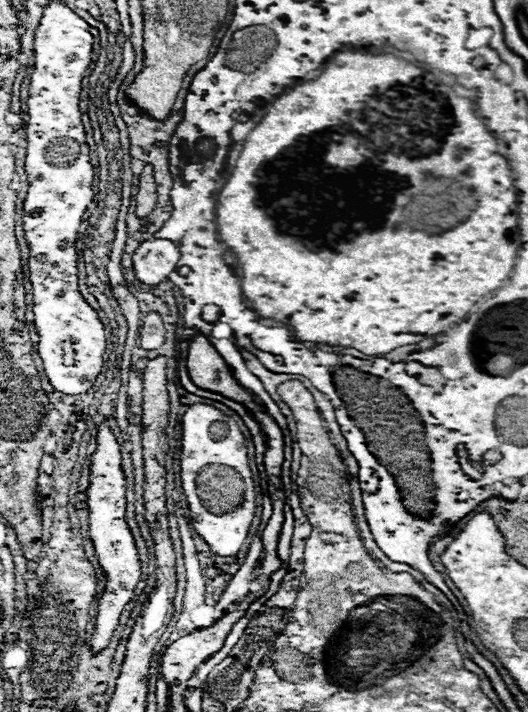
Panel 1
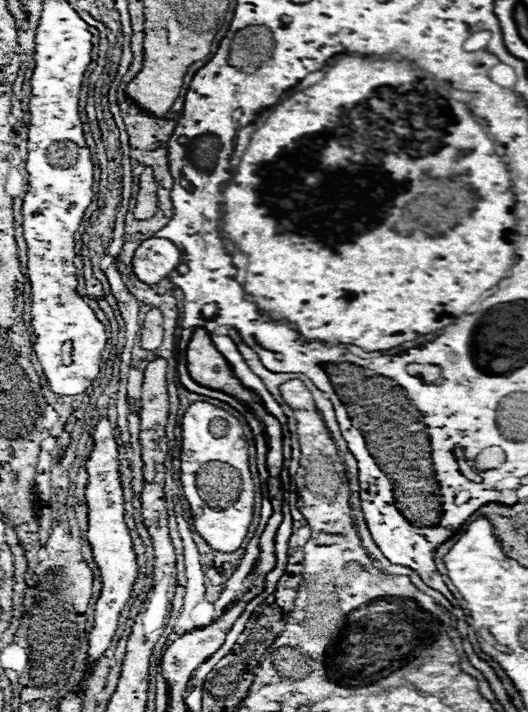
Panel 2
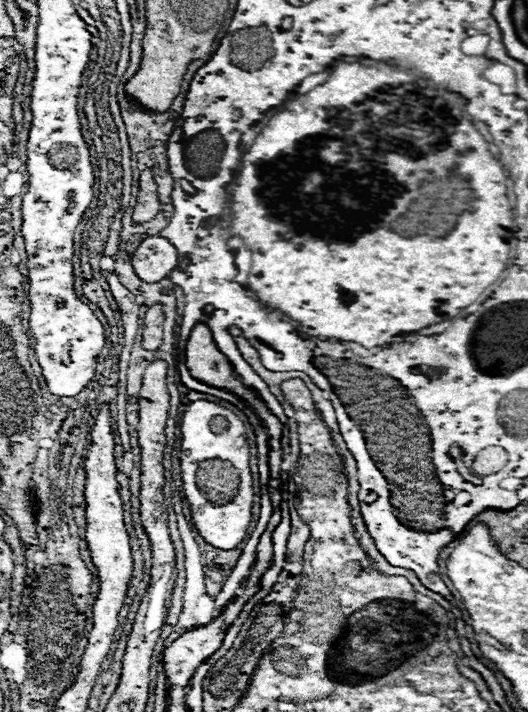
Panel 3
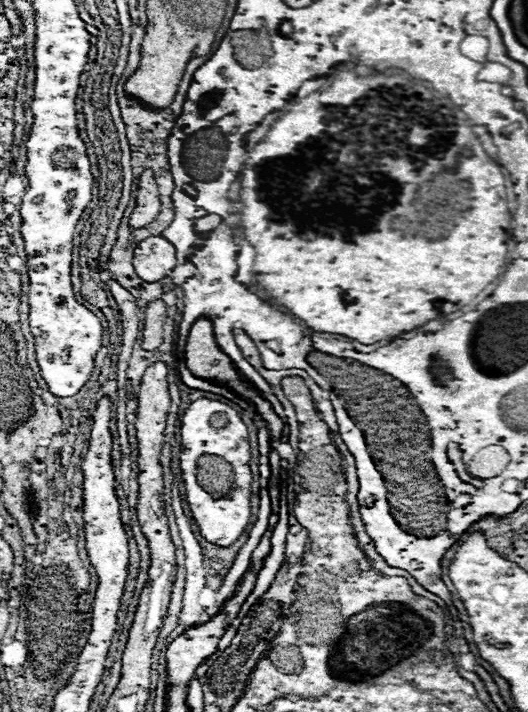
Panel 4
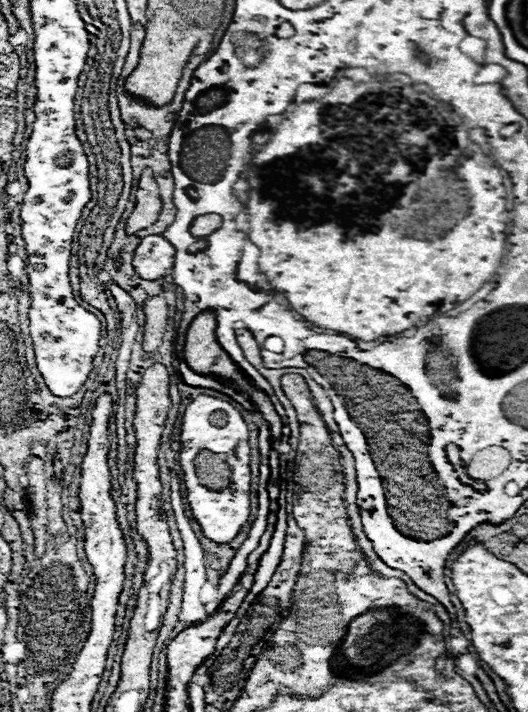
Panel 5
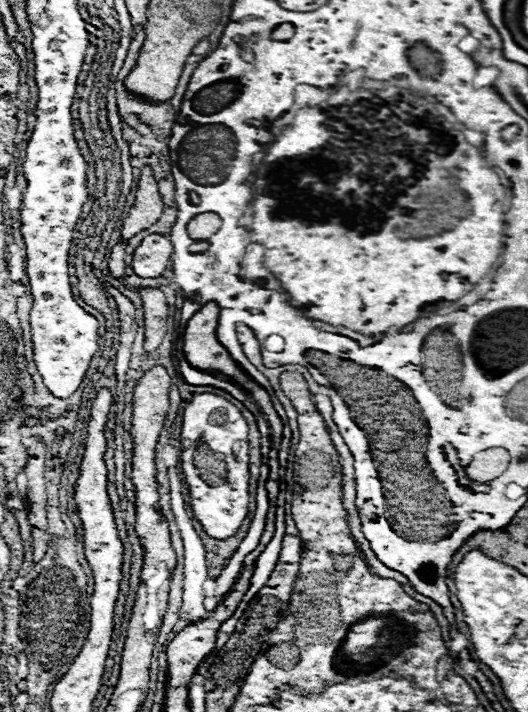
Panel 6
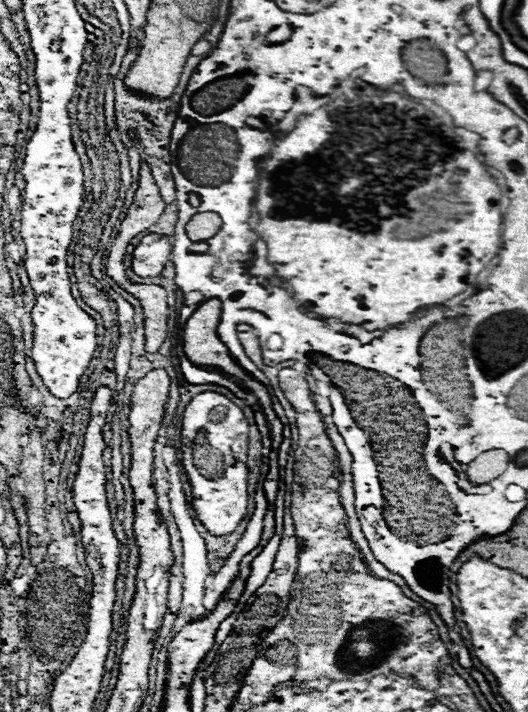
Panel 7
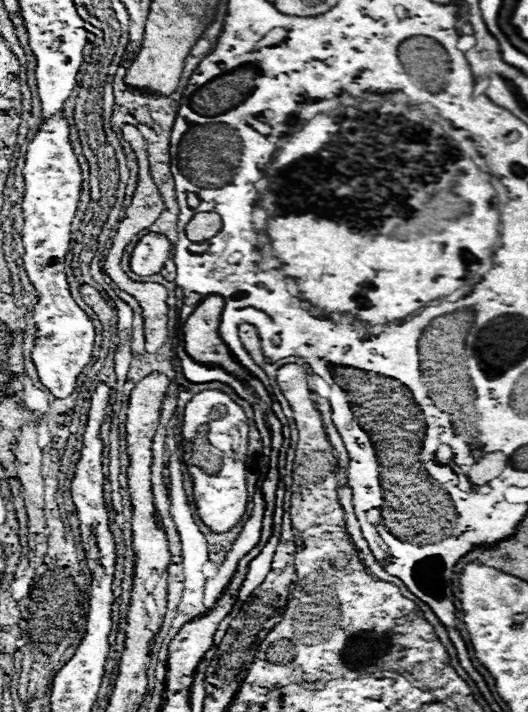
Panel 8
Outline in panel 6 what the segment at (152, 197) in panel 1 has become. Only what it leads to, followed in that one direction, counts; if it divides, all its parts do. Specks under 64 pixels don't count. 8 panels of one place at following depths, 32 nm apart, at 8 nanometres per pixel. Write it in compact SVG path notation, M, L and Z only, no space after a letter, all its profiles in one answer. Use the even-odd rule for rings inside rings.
M144 166L142 174L140 174L138 190L136 190L136 202L134 202L132 210L128 212L128 218L124 220L122 236L132 238L140 230L146 230L160 218L162 210L164 210L164 202L160 198L158 184L152 176L152 170L148 166Z

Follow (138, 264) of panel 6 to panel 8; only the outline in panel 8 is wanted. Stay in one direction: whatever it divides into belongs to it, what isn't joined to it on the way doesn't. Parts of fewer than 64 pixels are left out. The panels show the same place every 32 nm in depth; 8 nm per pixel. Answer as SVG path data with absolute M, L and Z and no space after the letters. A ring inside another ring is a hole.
M150 232L134 246L130 258L130 270L138 276L154 276L164 268L170 256L170 240L164 234Z

